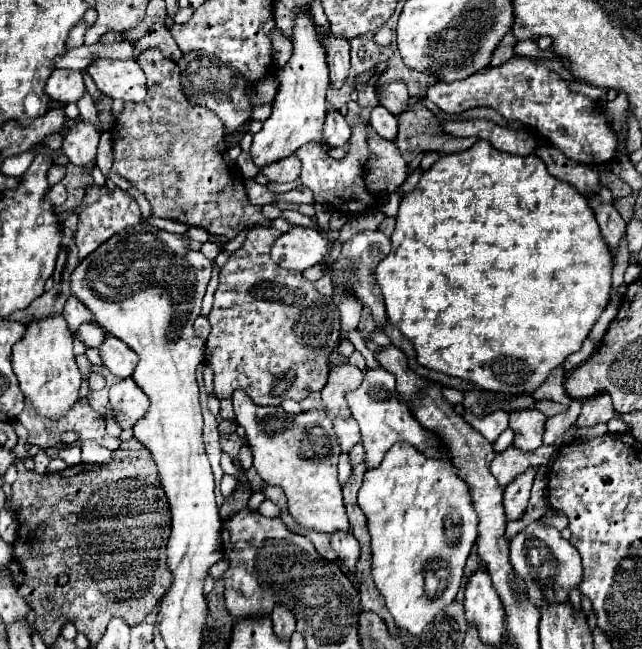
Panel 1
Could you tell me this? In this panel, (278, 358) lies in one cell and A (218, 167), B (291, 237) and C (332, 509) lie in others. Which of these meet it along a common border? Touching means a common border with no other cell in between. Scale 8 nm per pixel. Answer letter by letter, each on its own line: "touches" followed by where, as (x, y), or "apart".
A: touches (260, 224)
B: touches (275, 261)
C: touches (252, 400)

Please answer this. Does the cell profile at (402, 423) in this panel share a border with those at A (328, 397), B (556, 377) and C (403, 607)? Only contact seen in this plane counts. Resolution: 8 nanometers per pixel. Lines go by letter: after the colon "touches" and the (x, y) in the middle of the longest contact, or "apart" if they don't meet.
A: touches (352, 390)
B: apart
C: touches (414, 447)

